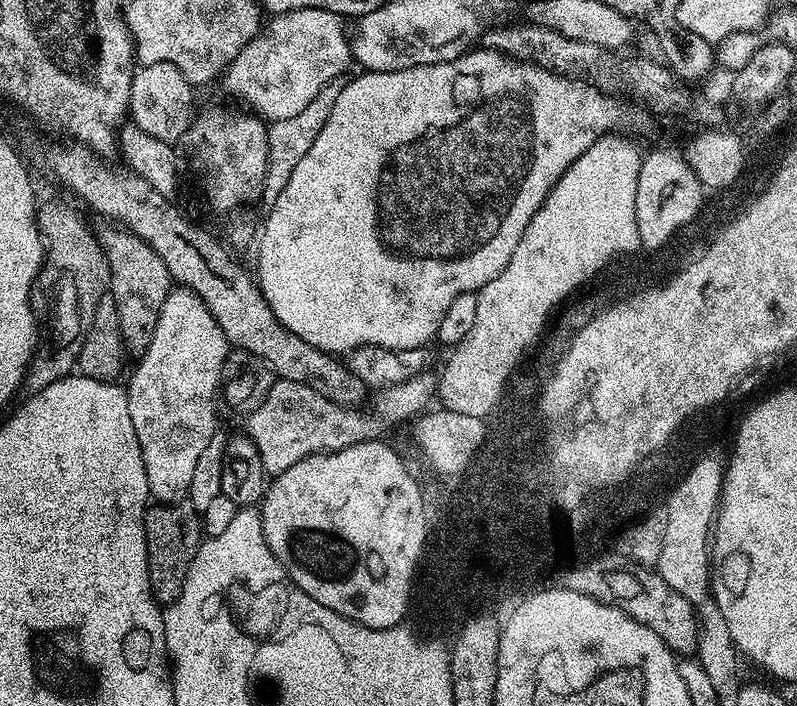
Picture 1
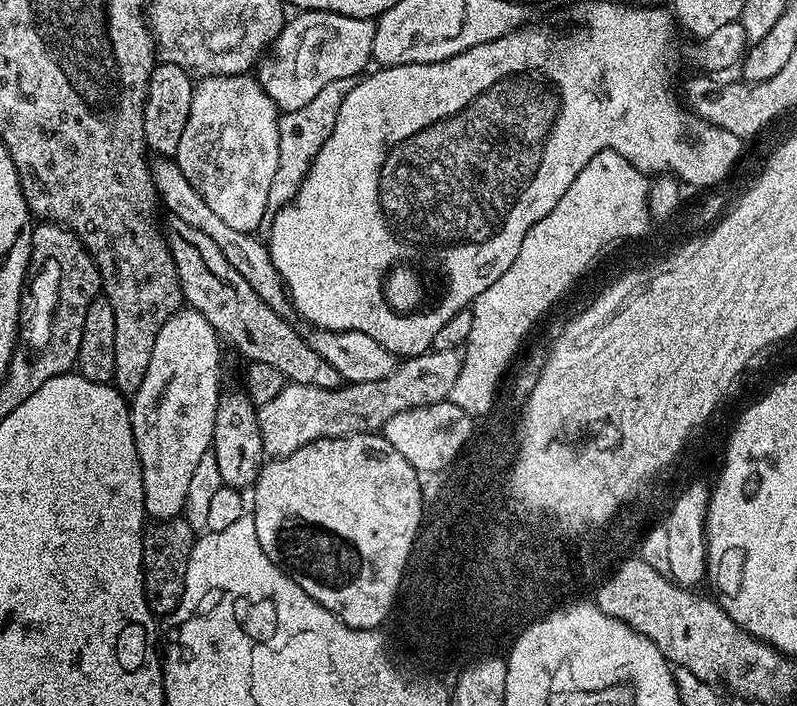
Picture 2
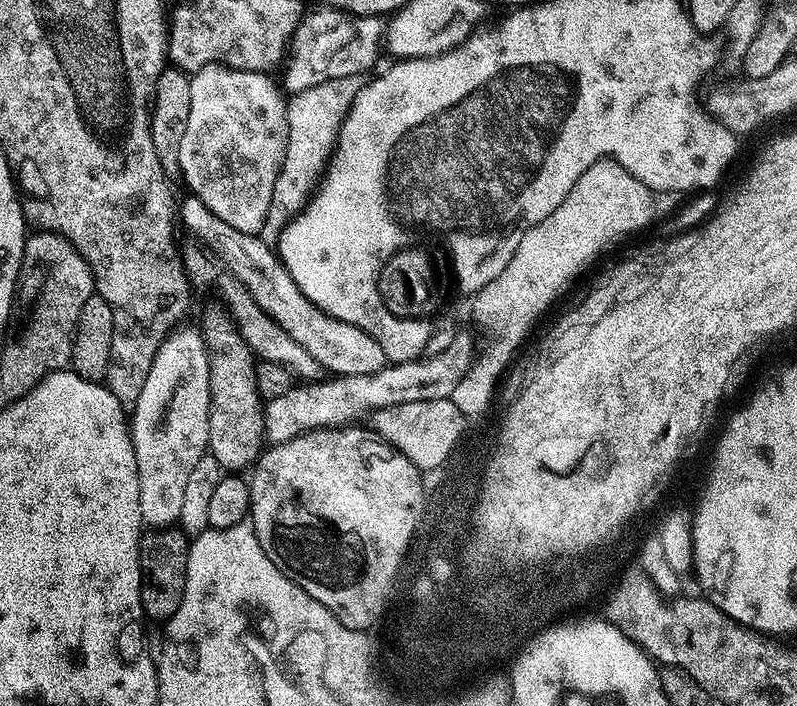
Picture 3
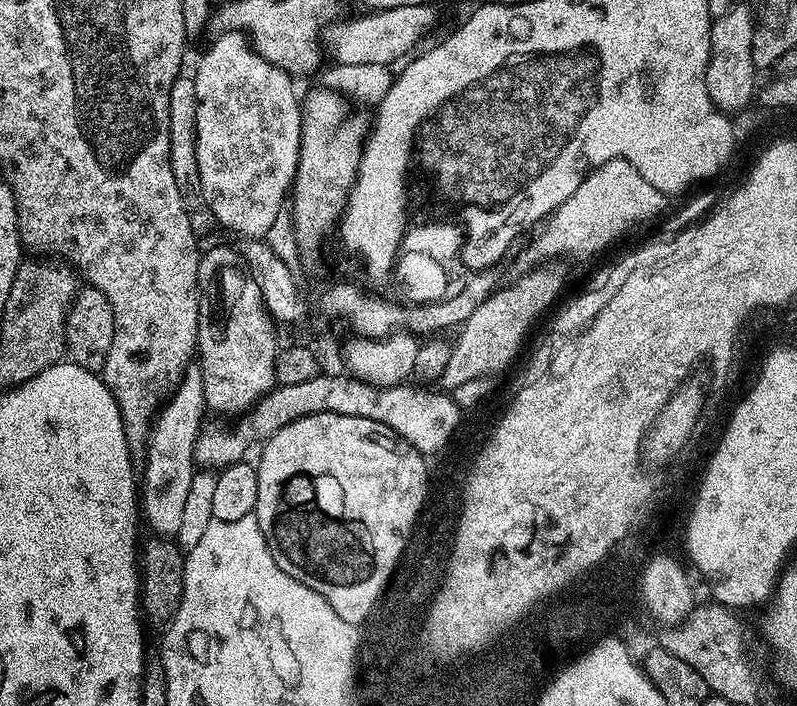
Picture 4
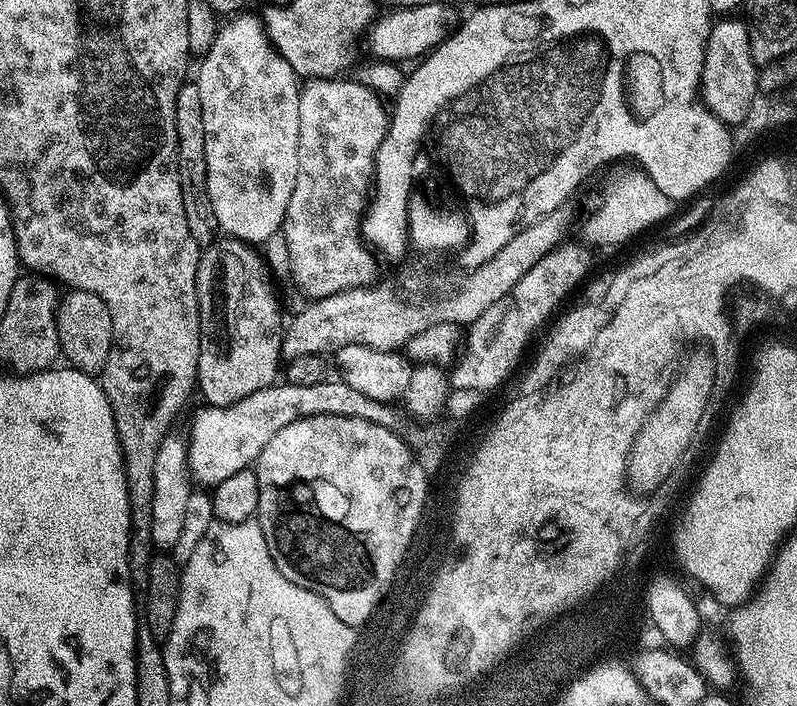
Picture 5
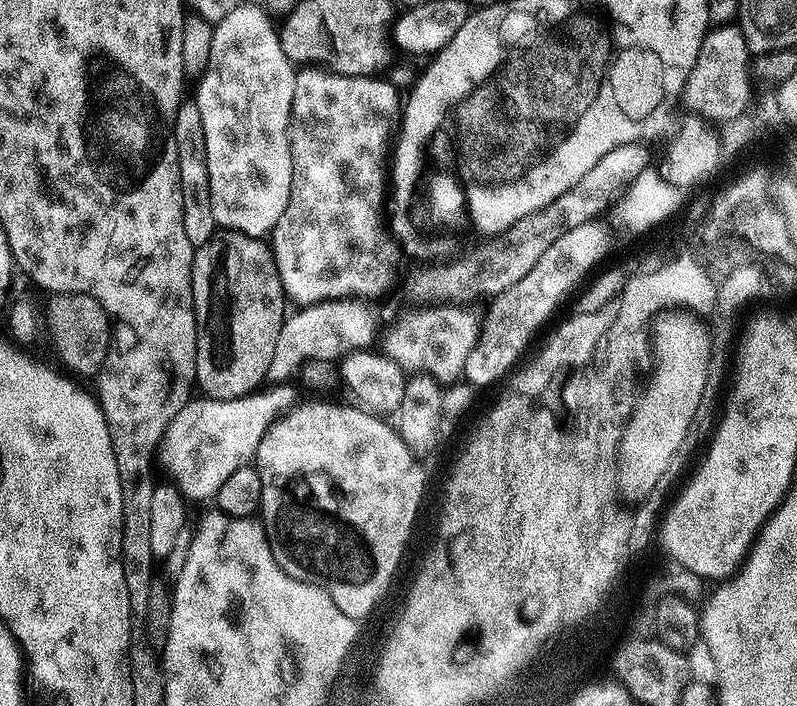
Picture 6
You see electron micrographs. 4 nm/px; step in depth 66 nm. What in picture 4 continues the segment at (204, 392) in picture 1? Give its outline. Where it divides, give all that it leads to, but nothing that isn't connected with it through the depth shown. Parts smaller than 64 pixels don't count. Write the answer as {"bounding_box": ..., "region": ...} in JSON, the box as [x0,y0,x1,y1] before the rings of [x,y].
{"bounding_box":[142,367,206,538],"region":[[[189,367],[176,386],[176,393],[169,400],[167,397],[166,403],[155,417],[142,461],[142,516],[143,519],[144,516],[148,519],[149,526],[156,531],[153,533],[160,538],[175,537],[178,525],[182,523],[186,494],[190,494],[194,471],[196,439],[200,437],[205,423],[206,405],[199,367]]]}

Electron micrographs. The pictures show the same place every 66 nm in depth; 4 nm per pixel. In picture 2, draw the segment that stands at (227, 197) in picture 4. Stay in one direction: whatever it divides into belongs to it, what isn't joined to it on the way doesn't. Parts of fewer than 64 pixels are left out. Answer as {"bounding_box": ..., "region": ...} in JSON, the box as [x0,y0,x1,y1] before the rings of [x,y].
{"bounding_box":[174,75,281,233],"region":[[[209,75],[206,83],[208,88],[204,82],[193,87],[190,118],[186,118],[186,130],[182,130],[182,138],[178,138],[174,159],[182,174],[186,174],[186,182],[190,182],[190,186],[206,198],[206,206],[210,206],[218,218],[226,218],[227,224],[234,226],[234,230],[255,233],[266,214],[267,194],[278,170],[281,113],[260,85],[259,79],[251,75]]]}

